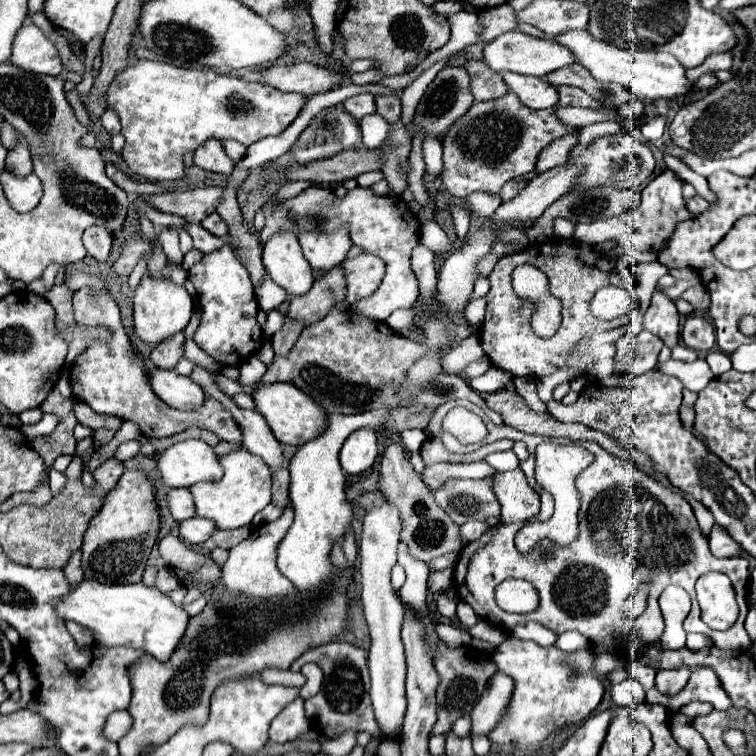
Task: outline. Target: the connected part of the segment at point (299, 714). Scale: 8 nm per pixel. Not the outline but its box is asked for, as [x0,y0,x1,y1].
[270,698,310,744]

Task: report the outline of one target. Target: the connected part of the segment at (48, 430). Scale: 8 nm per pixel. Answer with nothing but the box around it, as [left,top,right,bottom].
[20,414,58,442]

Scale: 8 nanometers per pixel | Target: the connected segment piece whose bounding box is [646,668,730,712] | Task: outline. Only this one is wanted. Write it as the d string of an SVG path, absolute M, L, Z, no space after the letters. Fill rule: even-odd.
M700 668L698 672L694 672L690 676L686 688L676 696L664 696L656 688L650 688L646 692L646 702L666 704L666 708L672 708L674 712L678 712L678 708L682 704L688 704L694 700L710 702L716 710L728 710L730 708L730 700L726 700L726 694L720 692L718 678L714 678L714 672L710 672L708 668Z

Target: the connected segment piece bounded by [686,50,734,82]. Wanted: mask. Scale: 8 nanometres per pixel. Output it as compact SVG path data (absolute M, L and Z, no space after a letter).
M724 50L724 52L714 52L710 54L700 66L692 69L688 69L686 76L693 82L697 81L698 78L707 71L719 71L728 70L730 66L734 64L734 54L730 50Z

